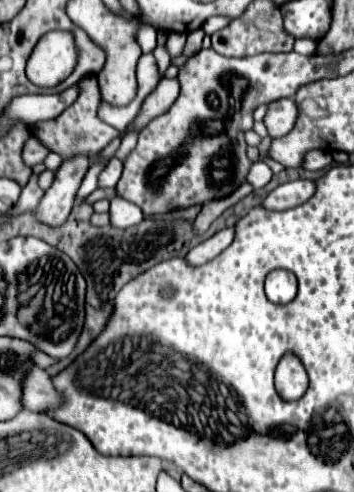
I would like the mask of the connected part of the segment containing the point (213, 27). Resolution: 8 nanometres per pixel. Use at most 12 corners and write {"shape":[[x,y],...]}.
{"shape":[[211,17],[205,21],[203,31],[213,35],[223,29],[229,19]]}

